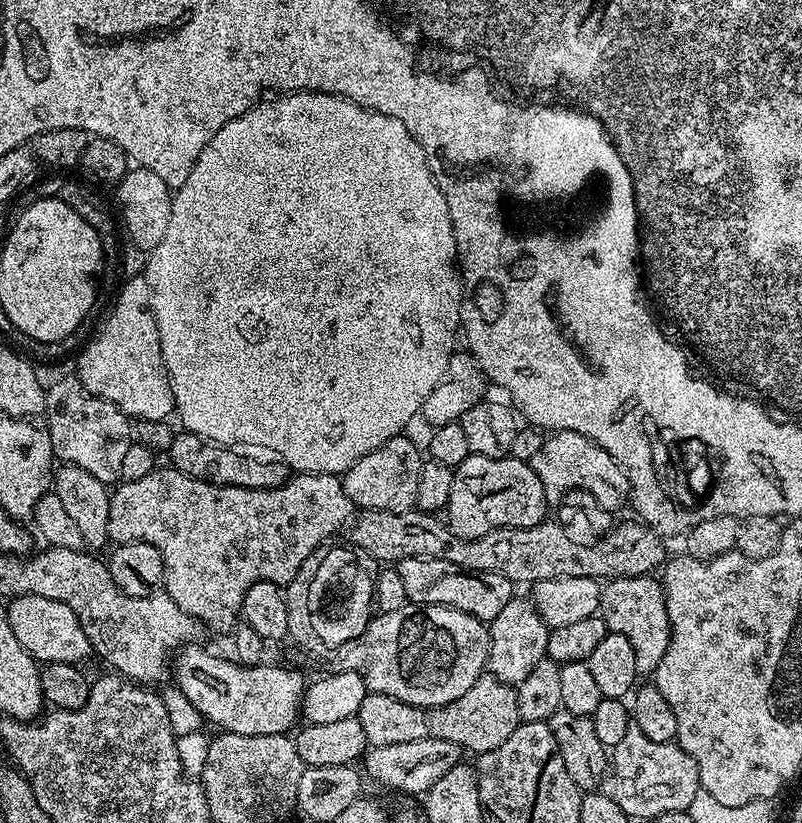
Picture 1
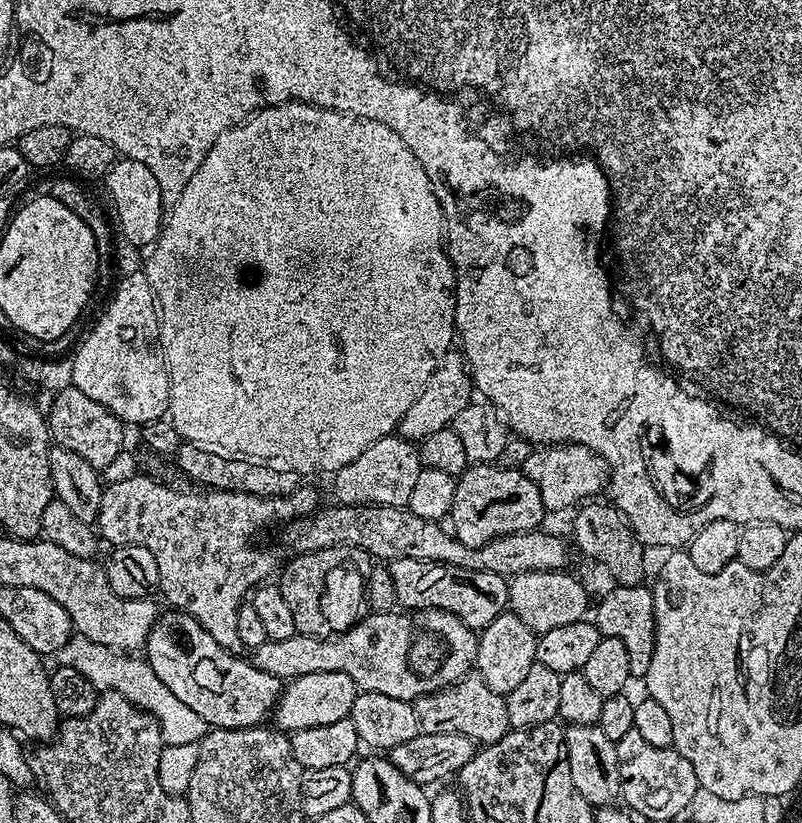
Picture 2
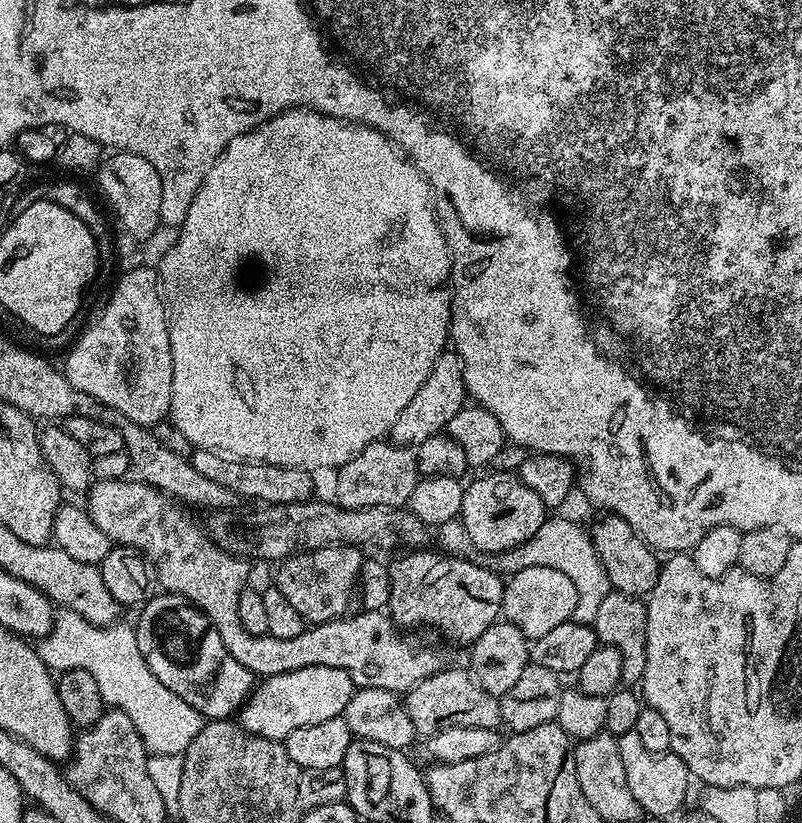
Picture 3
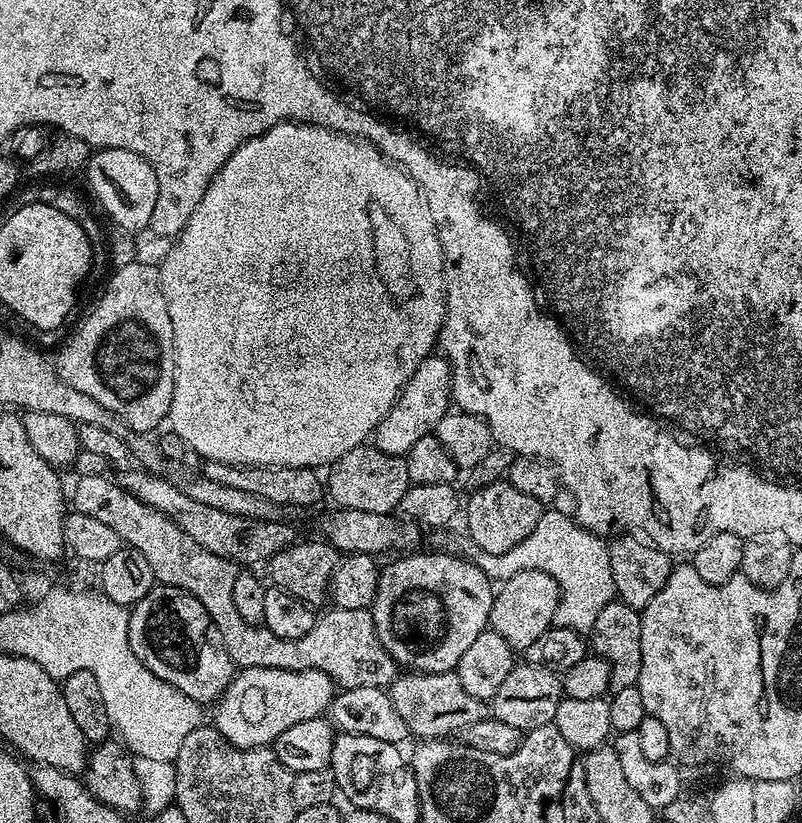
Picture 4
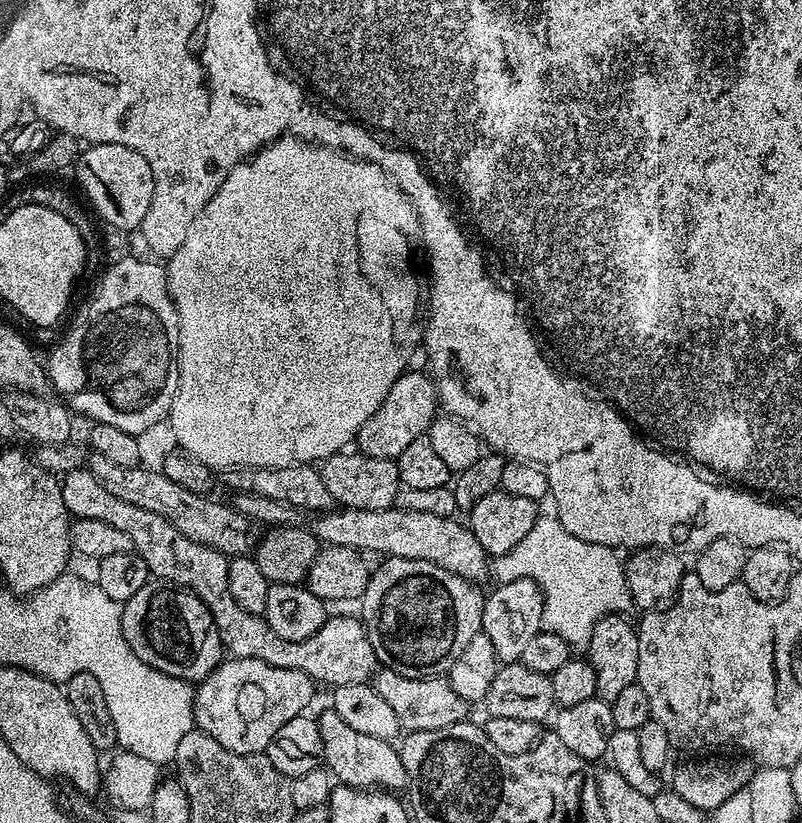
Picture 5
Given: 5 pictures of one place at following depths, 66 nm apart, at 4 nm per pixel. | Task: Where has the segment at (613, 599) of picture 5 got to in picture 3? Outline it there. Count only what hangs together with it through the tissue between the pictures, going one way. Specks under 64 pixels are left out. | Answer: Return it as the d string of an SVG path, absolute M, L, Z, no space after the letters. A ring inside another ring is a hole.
M458 518L450 522L442 522L435 529L436 540L441 553L449 556L463 556L470 562L480 564L491 572L511 574L518 570L526 570L526 566L550 566L554 570L562 570L566 578L574 582L578 592L578 604L572 615L572 619L579 620L581 624L592 624L598 614L598 606L602 606L602 598L610 591L608 575L602 566L602 562L596 553L596 547L592 544L592 537L584 532L572 520L545 519L542 526L538 526L538 534L530 538L524 544L511 548L509 552L480 552L470 542L466 534L464 524Z

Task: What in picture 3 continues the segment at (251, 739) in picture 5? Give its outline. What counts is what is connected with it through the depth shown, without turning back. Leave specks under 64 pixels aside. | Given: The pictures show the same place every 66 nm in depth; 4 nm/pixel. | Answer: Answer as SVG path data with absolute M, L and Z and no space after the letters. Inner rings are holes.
M306 666L302 670L269 676L253 687L248 699L239 709L238 723L244 731L251 732L254 736L265 736L267 740L283 742L296 728L314 726L335 716L343 716L346 702L350 702L353 691L350 674L346 670L330 666Z

